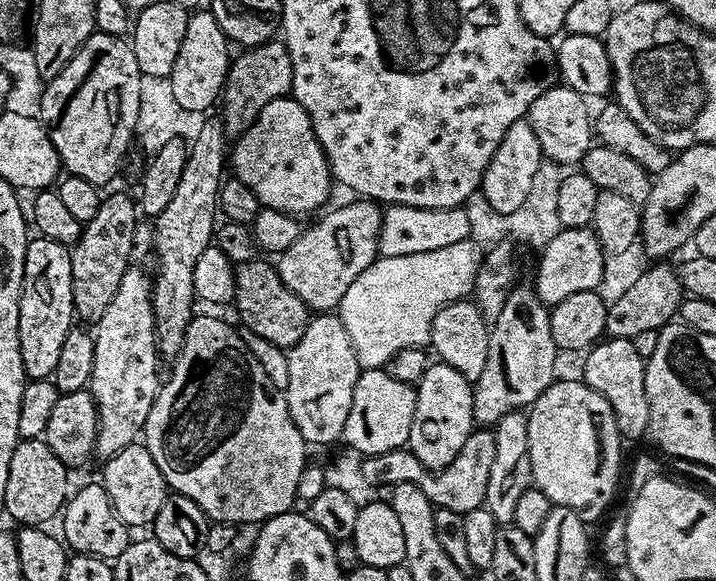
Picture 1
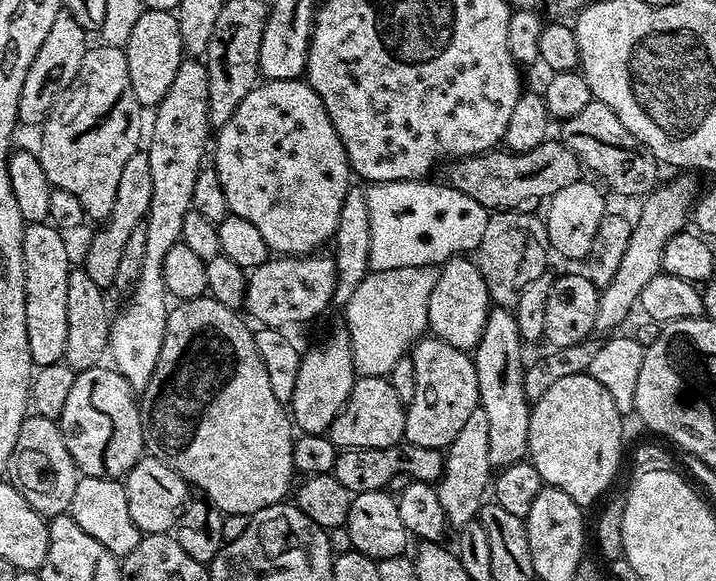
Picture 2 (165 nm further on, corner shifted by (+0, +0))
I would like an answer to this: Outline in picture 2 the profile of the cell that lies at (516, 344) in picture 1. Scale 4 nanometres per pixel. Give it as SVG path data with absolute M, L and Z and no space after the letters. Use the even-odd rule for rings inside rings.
M477 406L474 414L466 418L462 430L458 430L458 438L454 438L454 442L448 445L442 460L442 475L436 488L446 518L453 529L465 528L470 521L479 517L480 509L486 503L484 491L487 488L489 491L493 472L490 462L490 426L486 423L486 410Z

